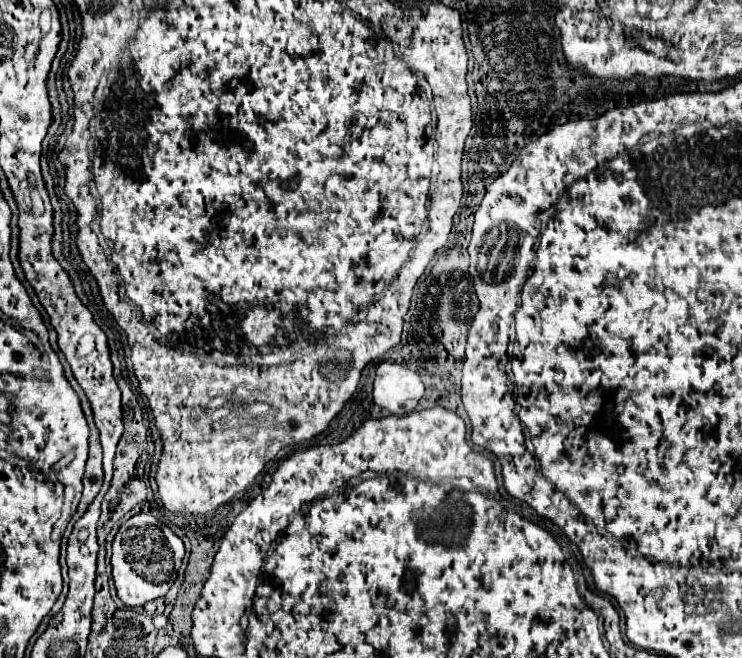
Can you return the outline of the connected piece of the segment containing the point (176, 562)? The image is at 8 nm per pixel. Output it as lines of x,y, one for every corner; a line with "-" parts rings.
138,513
122,523
112,541
112,575
118,597
128,607
138,607
164,597
172,587
184,559
182,539
164,523
148,513

